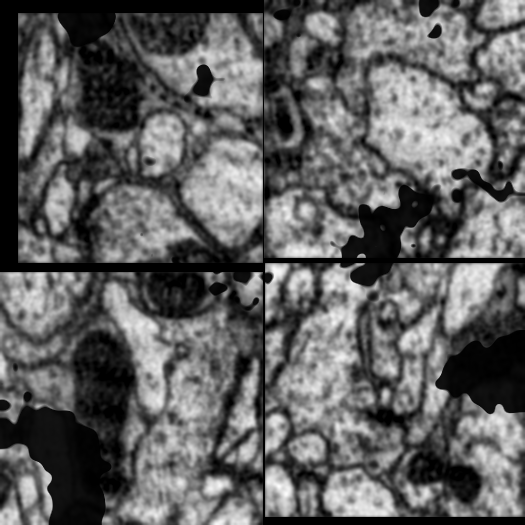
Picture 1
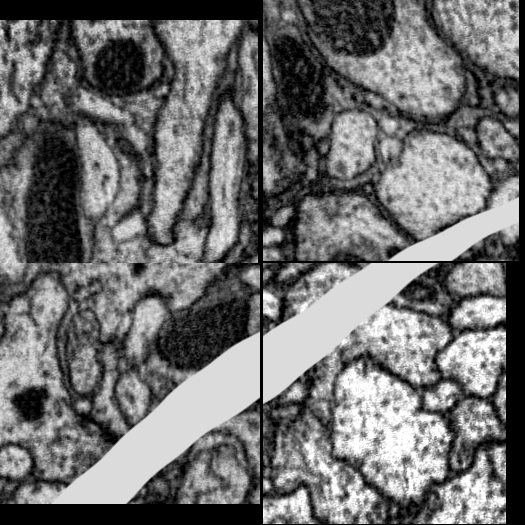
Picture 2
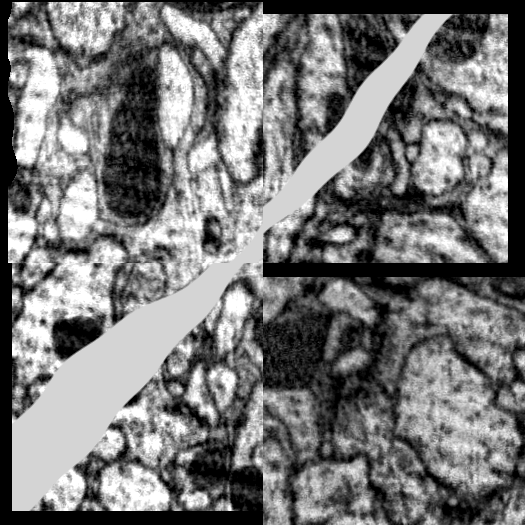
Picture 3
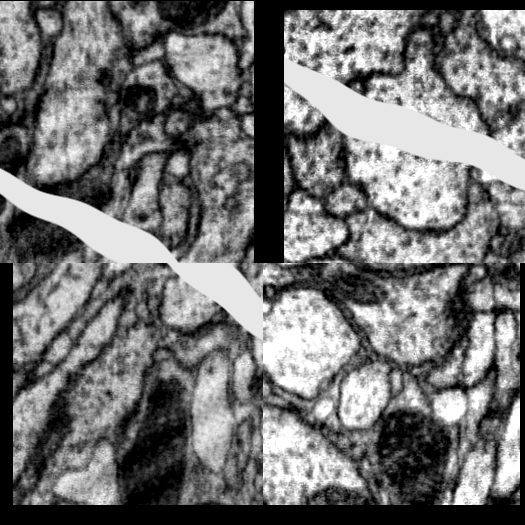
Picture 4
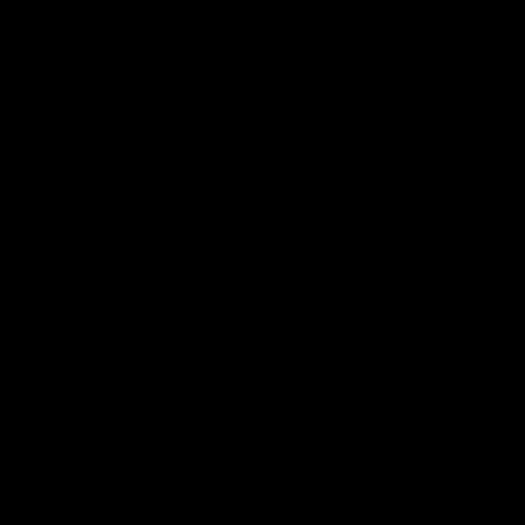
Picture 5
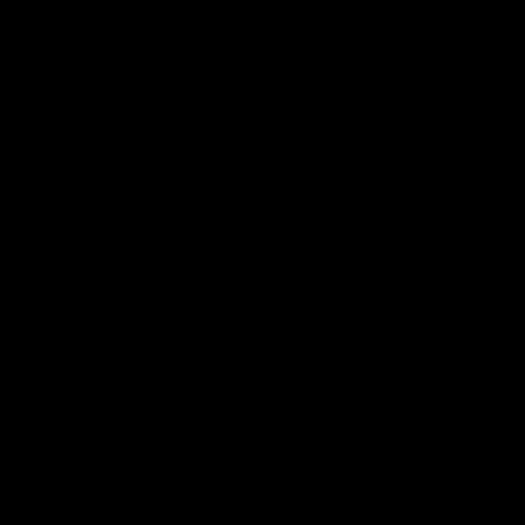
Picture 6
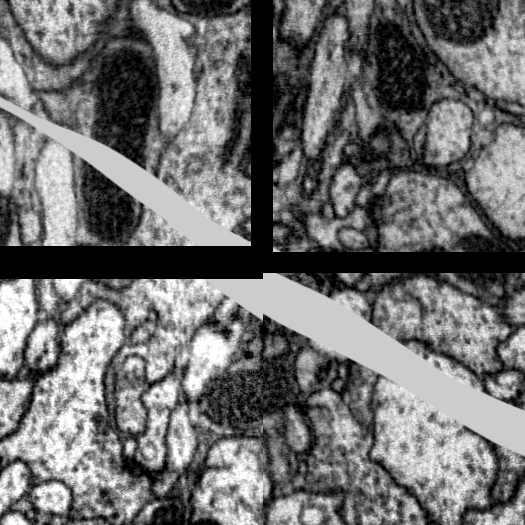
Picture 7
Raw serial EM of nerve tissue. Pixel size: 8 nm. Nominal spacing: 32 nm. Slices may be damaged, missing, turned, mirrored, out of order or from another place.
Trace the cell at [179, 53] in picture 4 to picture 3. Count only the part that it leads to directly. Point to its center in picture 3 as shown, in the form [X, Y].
[135, 497]

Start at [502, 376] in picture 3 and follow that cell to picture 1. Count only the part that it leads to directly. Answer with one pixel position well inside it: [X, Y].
[393, 24]

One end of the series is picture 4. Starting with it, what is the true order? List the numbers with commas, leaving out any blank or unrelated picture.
4, 1, 7, 2, 3

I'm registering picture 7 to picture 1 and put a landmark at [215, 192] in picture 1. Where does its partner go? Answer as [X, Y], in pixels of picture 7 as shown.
[502, 182]

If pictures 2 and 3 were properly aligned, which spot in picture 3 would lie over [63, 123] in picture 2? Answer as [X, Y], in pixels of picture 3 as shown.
[148, 38]

